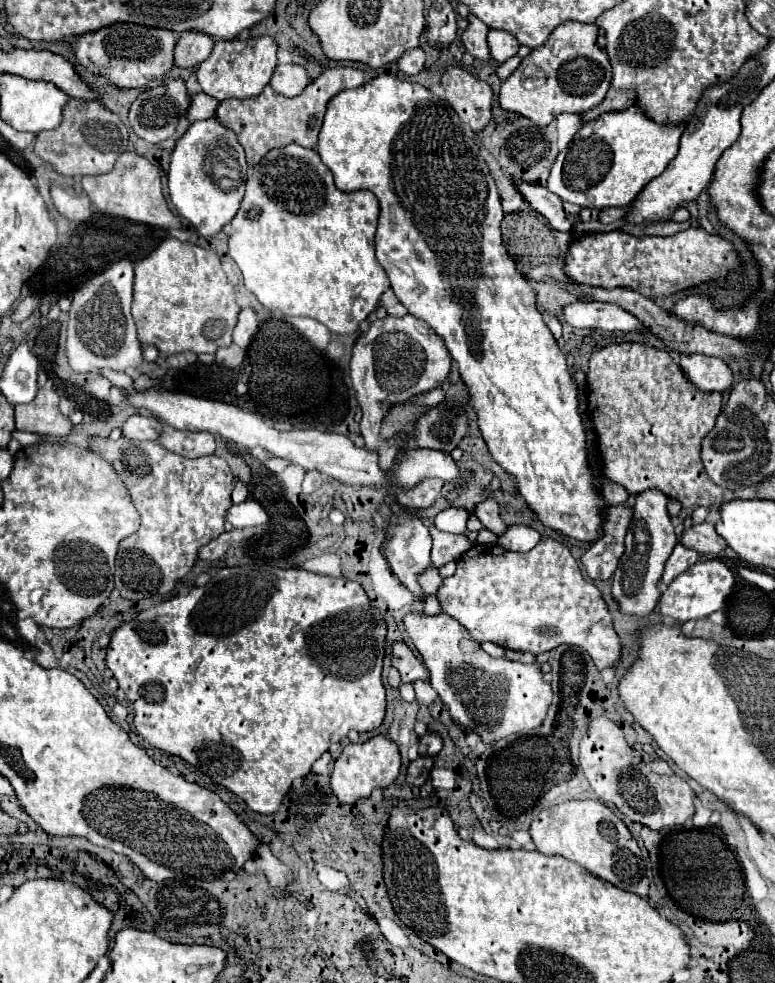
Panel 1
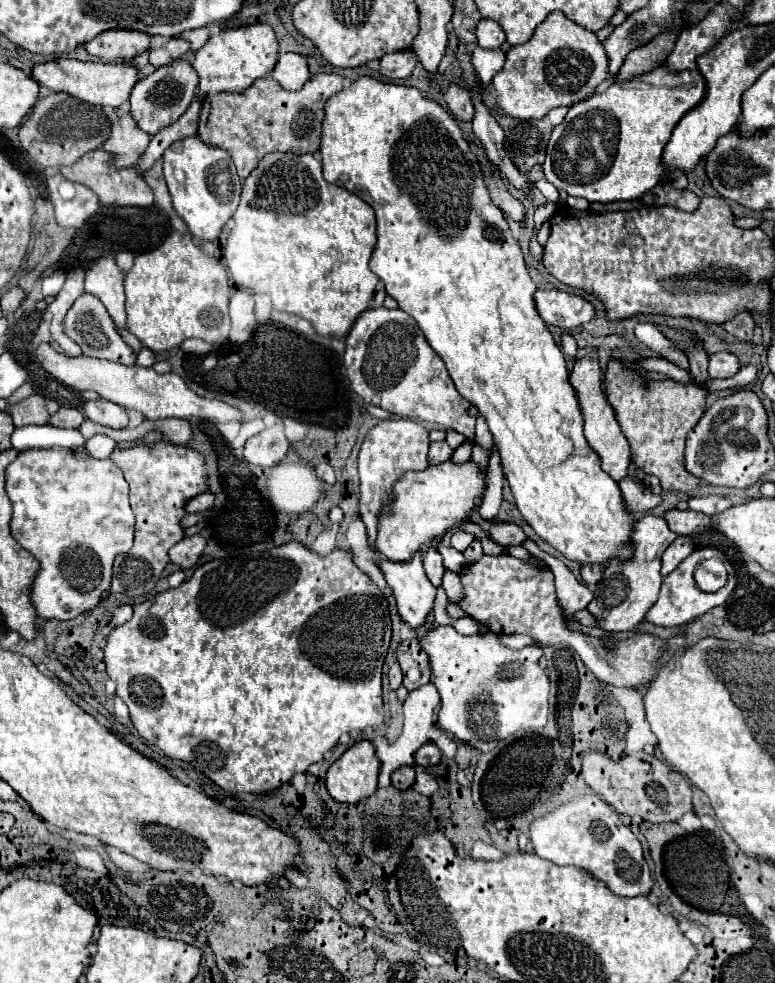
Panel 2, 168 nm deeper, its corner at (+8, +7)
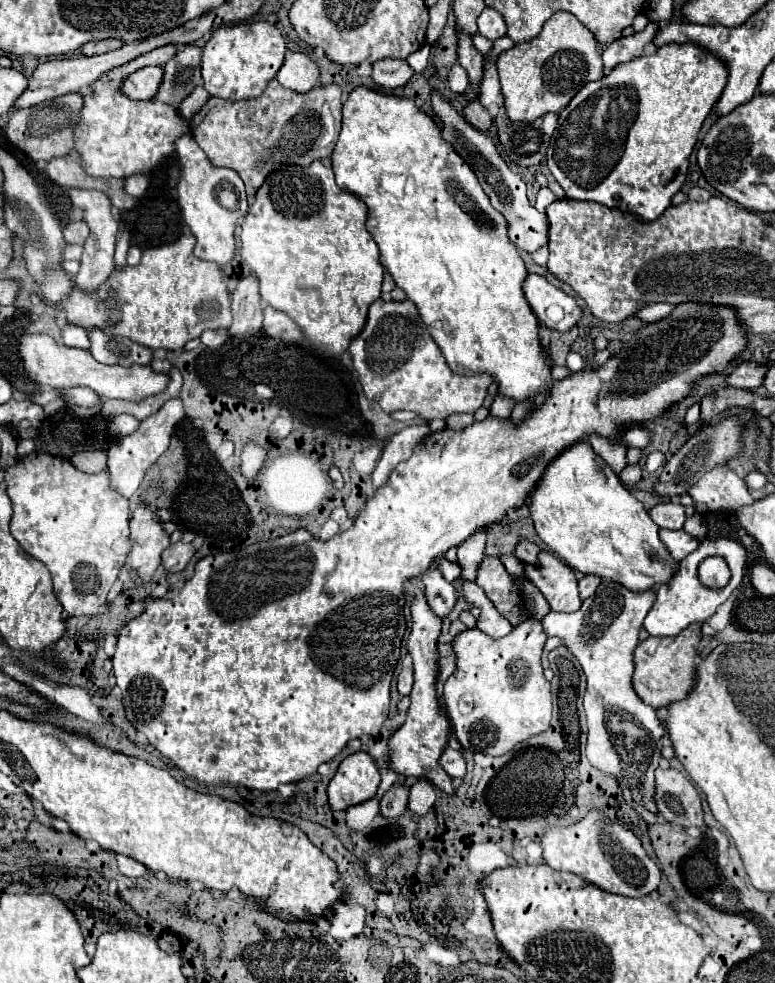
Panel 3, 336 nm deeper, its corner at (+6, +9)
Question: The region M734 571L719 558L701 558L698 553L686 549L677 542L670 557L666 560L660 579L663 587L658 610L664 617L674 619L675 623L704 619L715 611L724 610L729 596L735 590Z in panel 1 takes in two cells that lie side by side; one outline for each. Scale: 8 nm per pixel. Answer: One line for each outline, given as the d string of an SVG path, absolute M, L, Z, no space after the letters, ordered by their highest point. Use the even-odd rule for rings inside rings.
M677 542L670 557L666 560L660 585L662 587L668 586L670 582L675 580L675 577L687 572L687 570L691 568L691 565L694 565L699 559L701 559L701 557L698 553L691 551L691 549L686 549L684 545Z
M704 557L699 559L684 574L663 587L658 610L664 617L674 619L675 623L704 619L715 611L724 610L729 596L735 590L734 571L719 558Z

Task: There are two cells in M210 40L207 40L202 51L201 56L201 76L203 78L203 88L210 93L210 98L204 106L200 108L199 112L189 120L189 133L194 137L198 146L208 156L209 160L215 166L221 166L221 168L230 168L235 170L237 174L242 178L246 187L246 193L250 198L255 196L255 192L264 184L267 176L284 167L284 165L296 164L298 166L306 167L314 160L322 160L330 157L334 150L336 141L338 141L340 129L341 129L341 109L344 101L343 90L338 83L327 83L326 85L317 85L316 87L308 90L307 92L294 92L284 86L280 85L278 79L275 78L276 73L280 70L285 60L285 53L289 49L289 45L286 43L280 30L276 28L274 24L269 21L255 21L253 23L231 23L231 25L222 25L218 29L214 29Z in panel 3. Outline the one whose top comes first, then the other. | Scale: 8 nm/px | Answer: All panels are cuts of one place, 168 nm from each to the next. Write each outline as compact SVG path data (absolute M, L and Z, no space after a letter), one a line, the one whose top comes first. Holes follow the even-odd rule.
M255 21L253 23L231 23L214 29L210 40L207 40L201 56L201 76L203 88L210 97L216 96L228 101L239 101L257 98L268 85L268 81L275 78L285 60L285 53L289 49L280 30L269 21Z
M274 78L268 81L268 85L257 98L228 101L216 96L210 97L199 112L189 120L189 133L212 164L237 172L244 181L247 195L253 198L267 176L284 165L296 164L306 167L314 160L321 161L332 155L340 134L343 101L343 90L338 83L319 84L301 93L284 88L278 79Z

